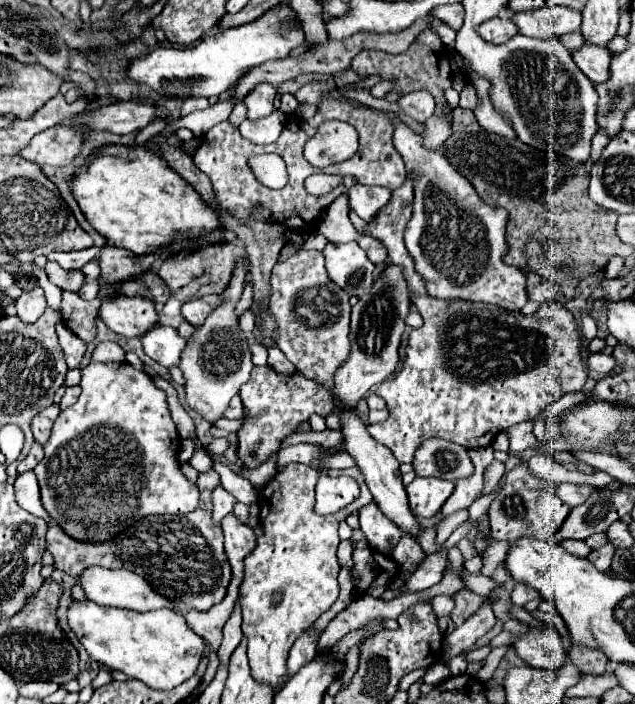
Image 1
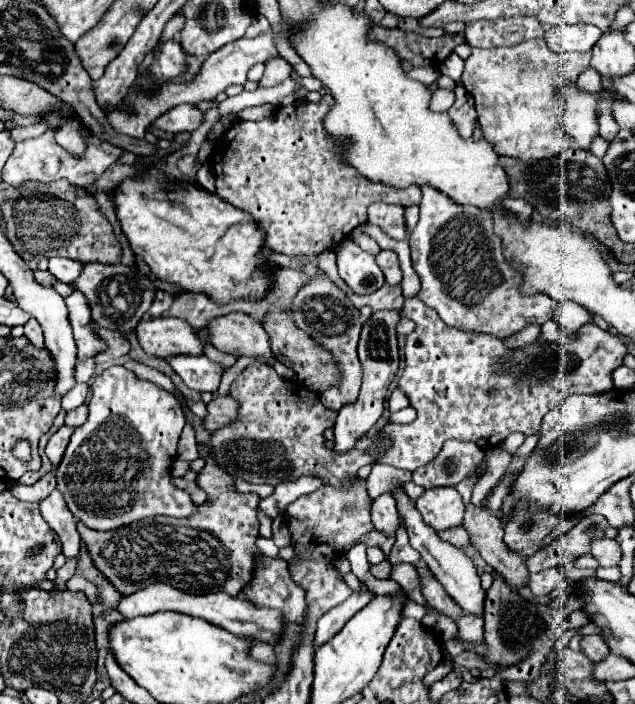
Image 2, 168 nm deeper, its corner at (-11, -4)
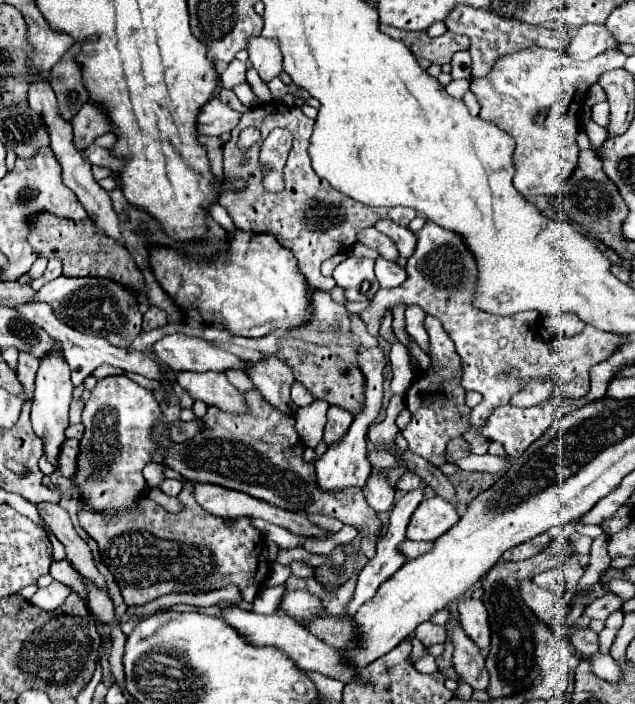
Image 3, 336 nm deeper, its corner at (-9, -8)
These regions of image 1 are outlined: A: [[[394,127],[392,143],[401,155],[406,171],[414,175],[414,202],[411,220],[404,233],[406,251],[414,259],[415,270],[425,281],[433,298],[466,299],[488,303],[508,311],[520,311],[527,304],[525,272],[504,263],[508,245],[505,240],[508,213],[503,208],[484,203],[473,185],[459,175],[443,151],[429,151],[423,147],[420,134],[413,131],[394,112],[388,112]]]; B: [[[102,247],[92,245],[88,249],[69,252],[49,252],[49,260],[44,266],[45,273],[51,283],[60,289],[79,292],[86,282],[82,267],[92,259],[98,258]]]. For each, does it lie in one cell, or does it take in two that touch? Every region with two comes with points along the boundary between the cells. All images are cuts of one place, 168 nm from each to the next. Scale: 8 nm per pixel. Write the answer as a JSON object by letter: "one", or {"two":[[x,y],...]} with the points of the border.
{"A":"one","B":{"two":[[49,261],[55,261],[65,269],[81,270]]}}

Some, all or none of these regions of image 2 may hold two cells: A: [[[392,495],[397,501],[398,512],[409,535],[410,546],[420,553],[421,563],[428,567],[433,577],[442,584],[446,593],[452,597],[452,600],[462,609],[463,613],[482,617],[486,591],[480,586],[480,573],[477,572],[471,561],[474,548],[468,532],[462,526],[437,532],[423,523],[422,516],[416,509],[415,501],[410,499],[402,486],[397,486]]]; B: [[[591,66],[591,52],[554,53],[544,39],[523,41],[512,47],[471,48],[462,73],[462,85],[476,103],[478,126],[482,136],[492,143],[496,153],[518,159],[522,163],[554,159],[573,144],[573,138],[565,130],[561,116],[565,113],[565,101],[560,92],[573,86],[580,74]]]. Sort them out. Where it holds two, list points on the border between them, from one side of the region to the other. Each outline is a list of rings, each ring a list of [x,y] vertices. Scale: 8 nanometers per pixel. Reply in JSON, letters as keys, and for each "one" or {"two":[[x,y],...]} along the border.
{"A":{"two":[[439,532],[438,535],[444,541],[457,546],[470,555]]},"B":"one"}

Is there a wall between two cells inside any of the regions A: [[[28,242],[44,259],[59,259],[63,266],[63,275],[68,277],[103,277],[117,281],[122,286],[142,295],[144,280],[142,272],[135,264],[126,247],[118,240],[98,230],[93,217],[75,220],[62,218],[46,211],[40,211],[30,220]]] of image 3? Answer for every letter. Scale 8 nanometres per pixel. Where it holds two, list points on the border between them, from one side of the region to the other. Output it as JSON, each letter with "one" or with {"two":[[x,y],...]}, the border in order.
{"A":"one"}

